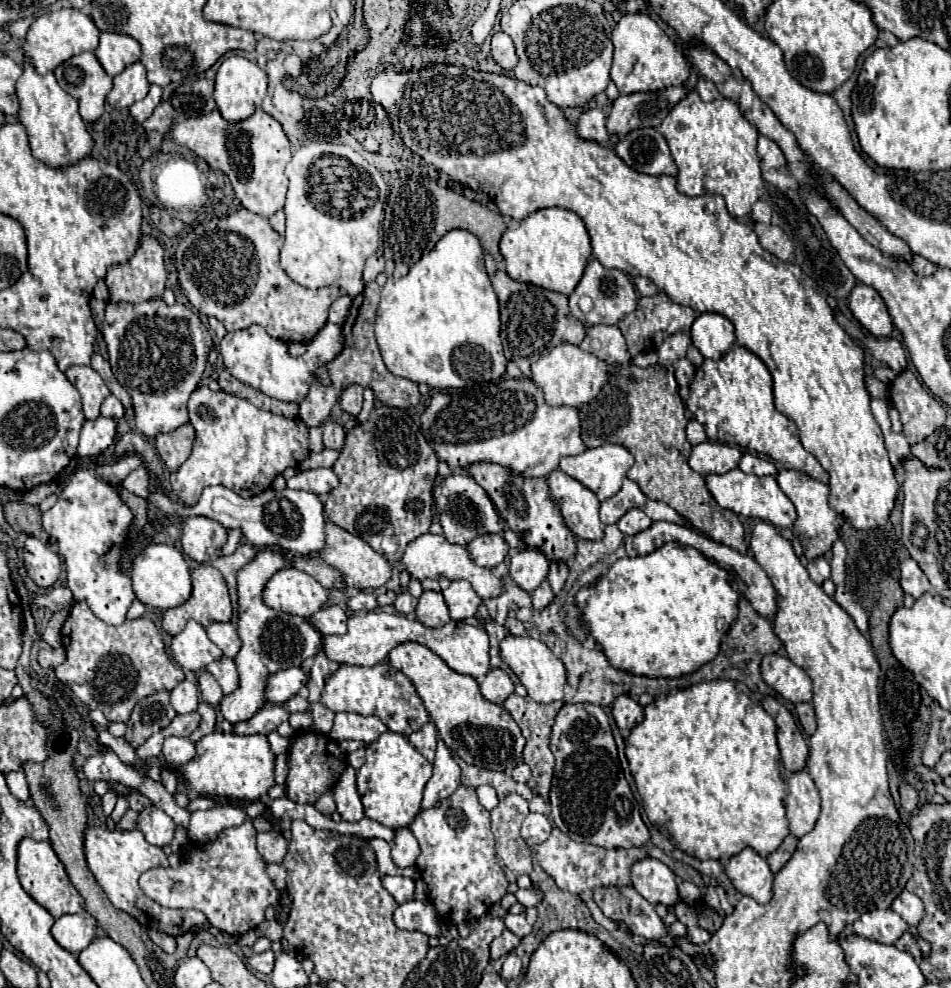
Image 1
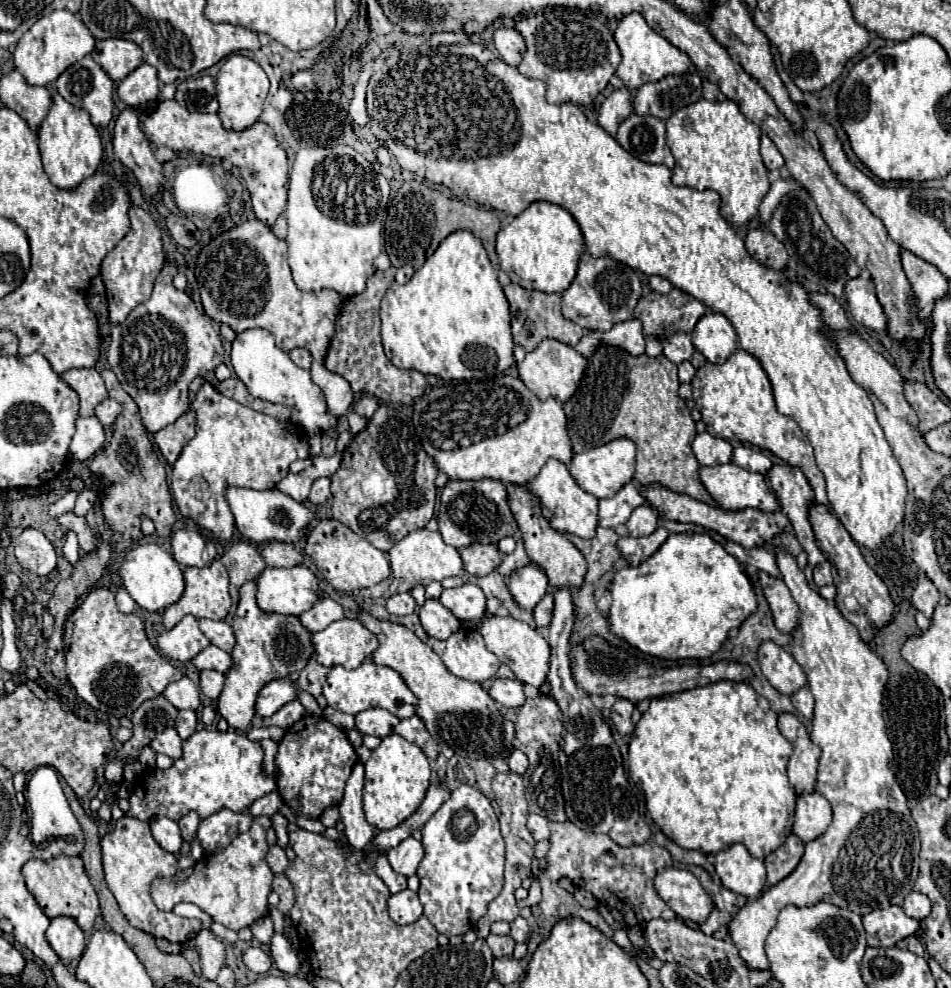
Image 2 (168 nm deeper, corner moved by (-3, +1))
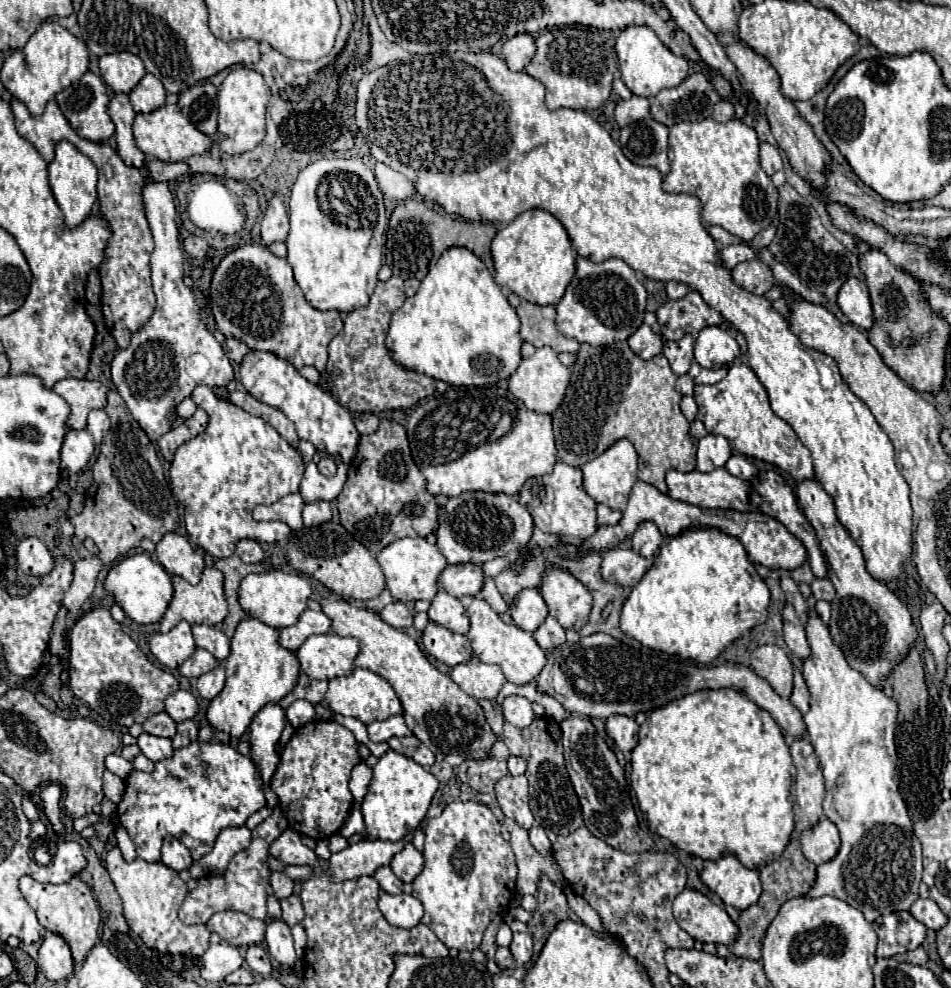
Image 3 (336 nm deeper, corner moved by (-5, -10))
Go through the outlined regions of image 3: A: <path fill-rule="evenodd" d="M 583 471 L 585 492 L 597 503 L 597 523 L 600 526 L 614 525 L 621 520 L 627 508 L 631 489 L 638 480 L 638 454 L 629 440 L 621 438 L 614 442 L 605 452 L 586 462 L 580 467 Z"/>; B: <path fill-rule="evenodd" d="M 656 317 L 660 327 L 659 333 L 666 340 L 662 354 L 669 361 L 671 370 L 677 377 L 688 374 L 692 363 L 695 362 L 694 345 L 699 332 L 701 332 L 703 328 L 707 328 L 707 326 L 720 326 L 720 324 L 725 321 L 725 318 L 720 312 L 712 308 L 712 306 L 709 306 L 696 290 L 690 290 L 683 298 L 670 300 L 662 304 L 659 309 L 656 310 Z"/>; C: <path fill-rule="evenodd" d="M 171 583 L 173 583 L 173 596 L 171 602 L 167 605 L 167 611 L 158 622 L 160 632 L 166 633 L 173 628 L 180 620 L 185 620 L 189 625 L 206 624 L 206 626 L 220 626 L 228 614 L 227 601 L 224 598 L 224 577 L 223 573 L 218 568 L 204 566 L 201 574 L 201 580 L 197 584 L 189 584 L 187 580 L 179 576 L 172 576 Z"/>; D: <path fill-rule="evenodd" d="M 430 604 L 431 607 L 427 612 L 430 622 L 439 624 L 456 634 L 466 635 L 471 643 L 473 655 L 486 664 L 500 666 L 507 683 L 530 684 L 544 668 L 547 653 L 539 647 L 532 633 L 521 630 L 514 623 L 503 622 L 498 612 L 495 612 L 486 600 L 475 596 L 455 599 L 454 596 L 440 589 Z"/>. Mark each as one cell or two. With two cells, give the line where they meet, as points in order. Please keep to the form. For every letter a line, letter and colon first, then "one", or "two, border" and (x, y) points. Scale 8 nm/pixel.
A: two, border (597, 503), (604, 503), (621, 513)
B: two, border (695, 337), (690, 333), (685, 333), (678, 339), (666, 341)
C: one
D: two, border (459, 599), (469, 622), (466, 634)

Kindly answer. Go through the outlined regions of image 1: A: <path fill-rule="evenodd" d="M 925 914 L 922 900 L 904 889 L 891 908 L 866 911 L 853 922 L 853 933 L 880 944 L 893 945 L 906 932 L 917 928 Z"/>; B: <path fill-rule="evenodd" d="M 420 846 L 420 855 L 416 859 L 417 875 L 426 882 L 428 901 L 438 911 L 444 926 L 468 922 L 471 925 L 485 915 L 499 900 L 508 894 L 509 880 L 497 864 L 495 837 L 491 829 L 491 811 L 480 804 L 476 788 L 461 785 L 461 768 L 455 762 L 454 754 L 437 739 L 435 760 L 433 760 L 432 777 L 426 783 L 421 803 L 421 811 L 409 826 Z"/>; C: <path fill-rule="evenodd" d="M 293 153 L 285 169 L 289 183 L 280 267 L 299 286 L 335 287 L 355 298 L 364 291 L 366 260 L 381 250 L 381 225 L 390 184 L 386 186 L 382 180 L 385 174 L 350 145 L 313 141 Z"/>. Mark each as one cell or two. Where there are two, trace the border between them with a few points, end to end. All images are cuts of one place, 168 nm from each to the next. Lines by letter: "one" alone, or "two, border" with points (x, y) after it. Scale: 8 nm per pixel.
A: two, border (890, 908), (901, 917), (912, 928)
B: two, border (460, 785), (434, 805), (421, 810)
C: one

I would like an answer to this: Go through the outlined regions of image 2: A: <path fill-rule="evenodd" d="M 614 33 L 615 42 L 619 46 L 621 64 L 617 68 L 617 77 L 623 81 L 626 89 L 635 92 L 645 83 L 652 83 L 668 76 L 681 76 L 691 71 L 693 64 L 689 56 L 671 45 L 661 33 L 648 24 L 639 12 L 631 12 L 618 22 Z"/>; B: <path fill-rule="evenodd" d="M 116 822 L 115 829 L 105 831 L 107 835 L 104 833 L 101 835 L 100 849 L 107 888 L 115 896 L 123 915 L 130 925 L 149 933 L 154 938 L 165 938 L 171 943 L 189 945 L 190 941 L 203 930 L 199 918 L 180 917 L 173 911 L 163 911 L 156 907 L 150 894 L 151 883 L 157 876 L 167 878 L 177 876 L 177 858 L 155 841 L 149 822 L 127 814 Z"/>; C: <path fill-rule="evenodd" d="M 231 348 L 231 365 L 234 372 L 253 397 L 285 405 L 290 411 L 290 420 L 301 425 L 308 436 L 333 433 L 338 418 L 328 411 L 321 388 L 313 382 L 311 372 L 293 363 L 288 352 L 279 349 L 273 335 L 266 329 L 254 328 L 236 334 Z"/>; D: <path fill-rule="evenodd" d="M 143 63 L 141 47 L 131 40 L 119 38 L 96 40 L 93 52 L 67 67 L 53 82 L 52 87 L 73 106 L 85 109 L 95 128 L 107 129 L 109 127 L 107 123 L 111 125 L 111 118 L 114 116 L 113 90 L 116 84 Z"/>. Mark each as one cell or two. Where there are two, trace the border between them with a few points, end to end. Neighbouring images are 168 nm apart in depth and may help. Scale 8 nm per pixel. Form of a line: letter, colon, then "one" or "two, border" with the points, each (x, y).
A: one
B: one
C: one
D: two, border (90, 54), (103, 69), (115, 84)

